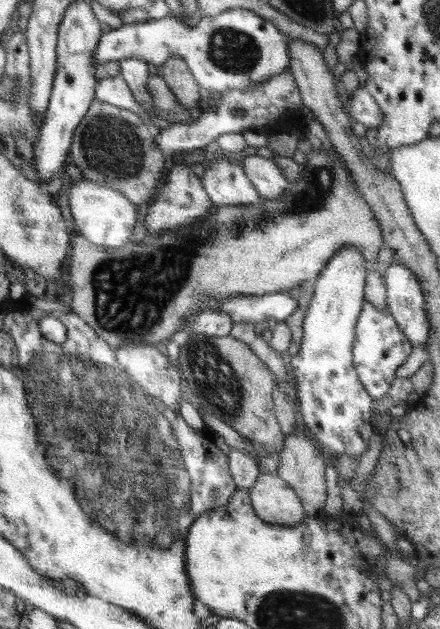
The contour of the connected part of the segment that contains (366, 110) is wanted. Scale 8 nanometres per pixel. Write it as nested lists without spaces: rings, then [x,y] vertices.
[[[361,86],[349,95],[347,112],[355,122],[361,122],[368,130],[374,130],[383,120],[383,111],[367,89]]]

